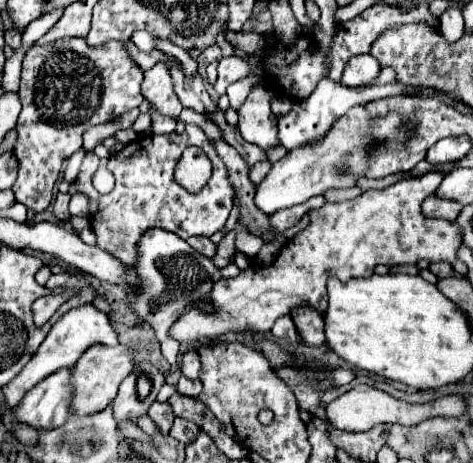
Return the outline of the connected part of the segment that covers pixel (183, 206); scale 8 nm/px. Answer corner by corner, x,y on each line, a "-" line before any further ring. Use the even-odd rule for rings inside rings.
188,125
182,135
168,133
138,137
136,141
124,145
120,151
110,155
108,169
116,177
116,187
108,195
100,195
92,185
92,175
96,169
98,155
88,153
80,165
80,173
74,185
78,193
88,197
88,217
96,235
96,245
116,259
124,261
124,265
136,263
138,243
148,229
160,227
176,233
180,239
188,239
192,235
212,237
216,231
222,231
232,211
232,187
228,185
224,163
220,163
220,157
216,157
216,151
208,143
208,137
196,125
-
188,145
200,147
204,155
212,161
212,177
198,195
188,193
174,181
174,167

